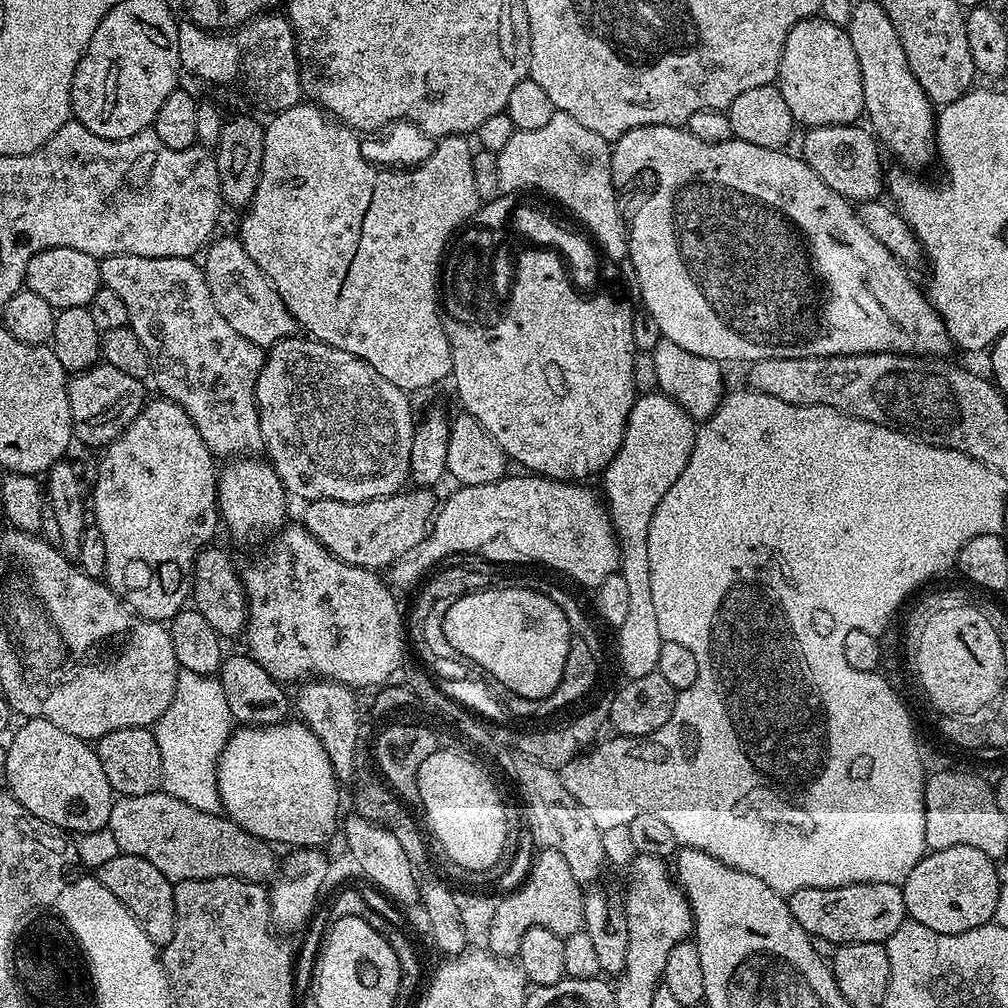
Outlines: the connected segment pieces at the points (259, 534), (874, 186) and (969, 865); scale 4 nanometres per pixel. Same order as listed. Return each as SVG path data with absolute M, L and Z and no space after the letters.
M250 455L229 459L225 463L228 465L219 469L216 481L219 519L223 527L225 524L229 534L240 544L258 544L264 536L275 537L289 519L290 496L284 483L280 481L267 459L256 459L260 458Z
M859 123L818 126L803 133L802 159L818 178L822 178L822 182L826 182L826 186L830 186L830 190L853 202L875 200L886 188L886 172L884 176L884 164L880 161L881 145L867 127L860 127Z
M950 846L950 850L929 851L904 879L907 919L913 925L940 936L957 936L966 930L993 923L1002 878L996 873L997 861L974 846Z

